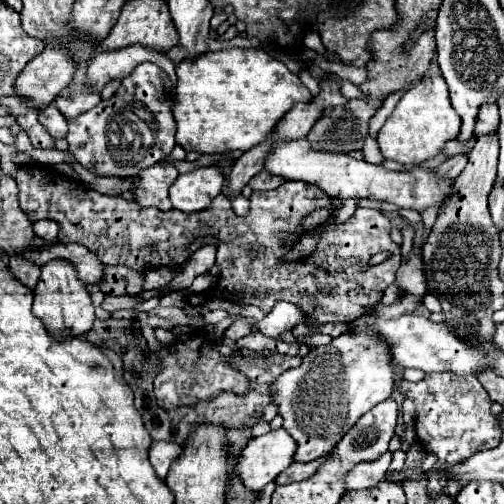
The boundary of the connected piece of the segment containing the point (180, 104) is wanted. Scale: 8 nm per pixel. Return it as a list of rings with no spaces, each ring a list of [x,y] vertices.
[[[223,49],[223,51],[209,51],[199,55],[191,61],[181,61],[177,67],[177,89],[175,89],[175,103],[173,115],[177,121],[177,135],[175,141],[185,151],[197,153],[225,153],[225,151],[249,151],[257,143],[269,139],[273,129],[283,119],[283,115],[295,103],[313,101],[309,89],[301,83],[301,79],[287,69],[285,63],[273,59],[263,49]]]

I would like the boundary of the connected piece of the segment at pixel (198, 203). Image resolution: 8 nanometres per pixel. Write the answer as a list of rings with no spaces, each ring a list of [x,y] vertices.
[[[201,167],[179,175],[169,189],[169,199],[179,211],[203,211],[221,193],[223,181],[225,177],[217,167]]]

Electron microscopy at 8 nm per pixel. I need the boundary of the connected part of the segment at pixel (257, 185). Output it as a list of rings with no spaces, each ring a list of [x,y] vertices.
[[[261,171],[261,173],[257,173],[251,181],[249,181],[249,187],[251,189],[257,189],[257,191],[267,191],[267,189],[277,189],[279,185],[283,183],[283,179],[281,177],[273,177],[273,175],[269,175],[267,171]]]

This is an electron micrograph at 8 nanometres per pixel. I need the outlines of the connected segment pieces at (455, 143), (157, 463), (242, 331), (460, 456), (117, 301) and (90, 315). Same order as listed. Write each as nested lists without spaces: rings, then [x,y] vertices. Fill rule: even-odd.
[[[475,137],[469,141],[469,143],[459,143],[459,139],[451,139],[451,141],[447,141],[445,143],[445,147],[443,147],[443,153],[447,153],[449,157],[451,155],[457,155],[457,153],[463,153],[463,151],[467,151],[469,153],[469,149],[473,147],[473,143],[475,143]]]
[[[153,441],[151,449],[149,449],[149,461],[157,473],[159,479],[165,479],[167,471],[171,469],[171,465],[179,459],[183,447],[177,445],[177,443],[169,443],[169,441]]]
[[[237,317],[237,319],[233,321],[233,325],[225,331],[225,337],[237,341],[237,339],[249,335],[251,329],[253,329],[253,327],[251,327],[251,321],[249,321],[249,319],[245,319],[245,317]]]
[[[453,371],[427,373],[419,383],[401,381],[399,393],[415,401],[415,431],[427,451],[439,457],[437,465],[461,463],[475,451],[497,447],[501,441],[501,427],[491,415],[491,401],[475,375],[453,375]]]
[[[107,295],[103,301],[103,309],[113,313],[119,309],[135,309],[137,305],[141,305],[143,299],[139,295]]]
[[[60,259],[43,265],[41,279],[35,287],[33,313],[45,323],[47,331],[51,335],[55,335],[57,339],[71,337],[71,335],[83,335],[91,329],[91,325],[95,321],[93,303],[91,303],[91,295],[87,291],[87,283],[81,283],[81,279],[77,279],[77,267]]]

